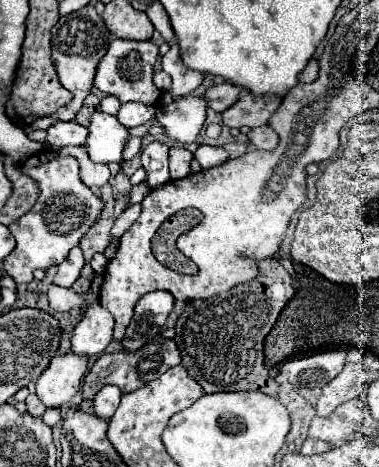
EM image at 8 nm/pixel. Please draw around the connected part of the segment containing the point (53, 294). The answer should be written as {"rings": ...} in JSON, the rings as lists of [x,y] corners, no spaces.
{"rings":[[[49,286],[47,298],[49,298],[49,306],[57,312],[69,312],[73,308],[81,308],[81,304],[89,306],[95,300],[93,292],[87,292],[85,296],[81,296],[81,294],[75,294],[71,288],[57,288],[57,286]]]}

